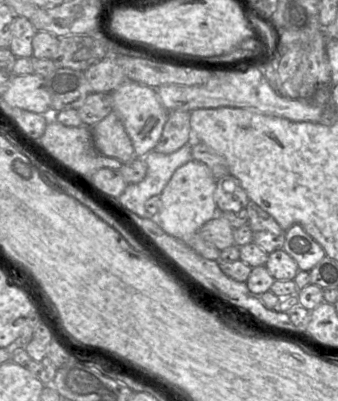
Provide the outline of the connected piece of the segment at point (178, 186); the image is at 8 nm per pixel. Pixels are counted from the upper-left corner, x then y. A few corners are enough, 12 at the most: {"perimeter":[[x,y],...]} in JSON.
{"perimeter":[[191,159],[160,194],[159,225],[202,257],[221,250],[199,236],[217,214],[216,181]]}

